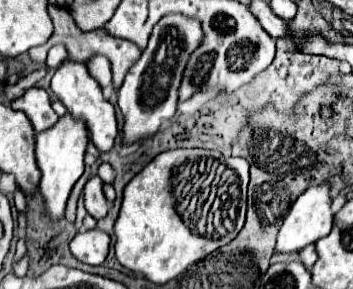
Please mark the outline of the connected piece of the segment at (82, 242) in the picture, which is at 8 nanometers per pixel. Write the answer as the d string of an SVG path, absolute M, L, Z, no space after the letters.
M98 228L94 230L86 230L86 232L78 232L74 236L74 240L70 242L70 250L72 254L90 266L100 266L104 264L106 256L108 256L108 246L110 246L110 236Z

